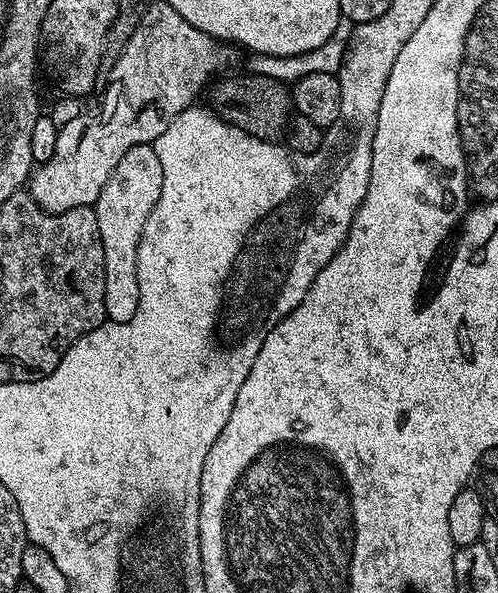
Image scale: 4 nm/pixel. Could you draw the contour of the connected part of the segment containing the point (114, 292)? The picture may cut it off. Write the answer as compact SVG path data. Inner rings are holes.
M132 146L132 150L120 158L116 170L112 170L112 178L104 182L100 198L96 198L92 205L96 226L100 226L100 242L104 246L104 306L107 321L116 324L128 322L140 306L138 247L144 234L144 222L148 222L148 214L152 214L160 198L163 182L160 158L156 158L153 146Z

